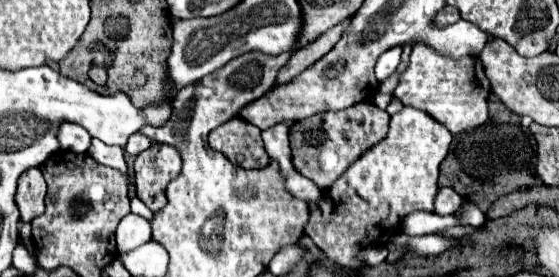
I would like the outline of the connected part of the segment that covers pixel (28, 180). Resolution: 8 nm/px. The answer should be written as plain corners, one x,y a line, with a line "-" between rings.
28,169
20,181
16,191
16,205
20,209
20,221
30,223
38,215
44,213
44,197
46,197
46,181
40,175
40,169

